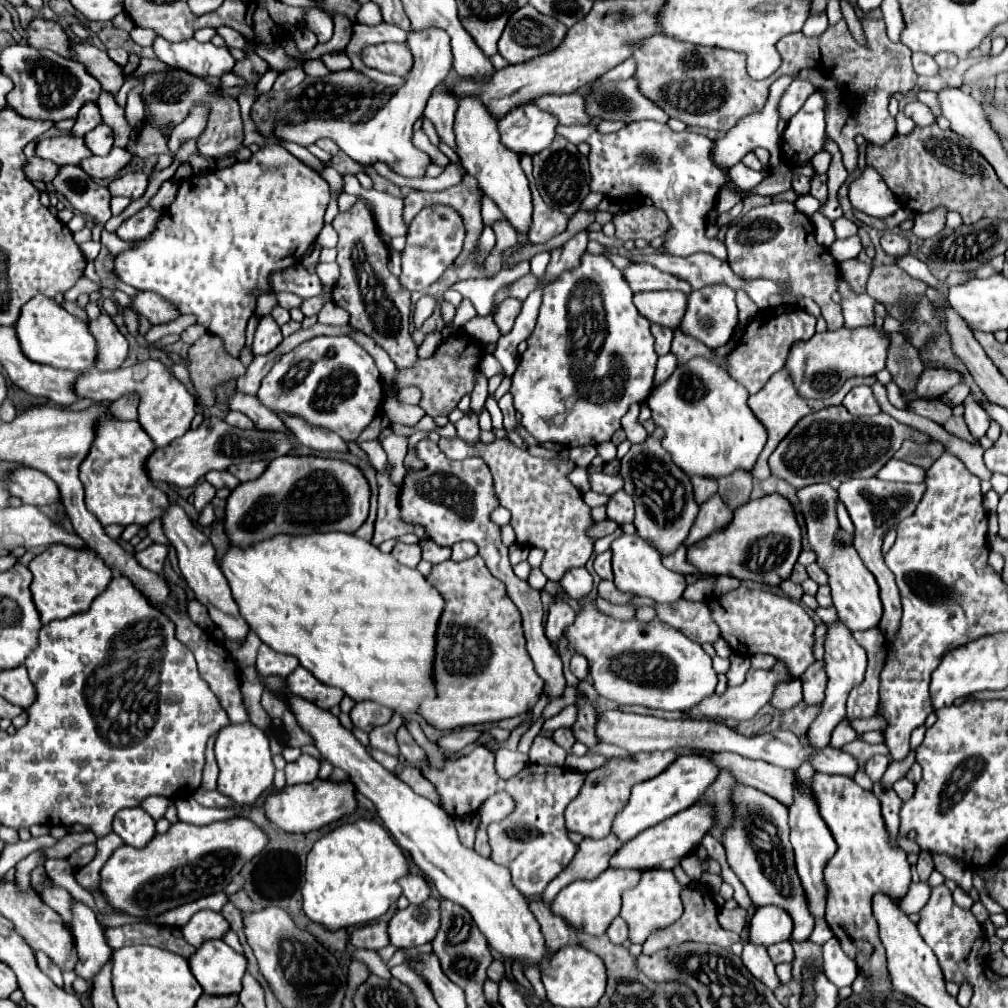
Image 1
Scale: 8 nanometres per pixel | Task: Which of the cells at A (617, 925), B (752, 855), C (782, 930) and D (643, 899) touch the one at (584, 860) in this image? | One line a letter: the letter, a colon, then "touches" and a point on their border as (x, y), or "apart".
A: apart
B: apart
C: apart
D: apart

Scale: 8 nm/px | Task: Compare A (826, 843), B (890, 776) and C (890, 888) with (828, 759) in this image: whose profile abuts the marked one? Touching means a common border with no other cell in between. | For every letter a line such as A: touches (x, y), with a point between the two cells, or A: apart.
A: touches (812, 766)
B: apart
C: touches (833, 774)

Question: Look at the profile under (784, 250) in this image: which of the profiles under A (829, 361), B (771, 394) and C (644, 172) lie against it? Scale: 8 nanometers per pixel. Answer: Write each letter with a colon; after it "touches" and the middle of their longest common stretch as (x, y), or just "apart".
A: touches (837, 328)
B: apart
C: touches (726, 249)

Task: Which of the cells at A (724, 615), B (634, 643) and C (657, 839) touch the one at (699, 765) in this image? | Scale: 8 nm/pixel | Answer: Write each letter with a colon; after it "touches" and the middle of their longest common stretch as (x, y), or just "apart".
A: apart
B: apart
C: touches (659, 822)

